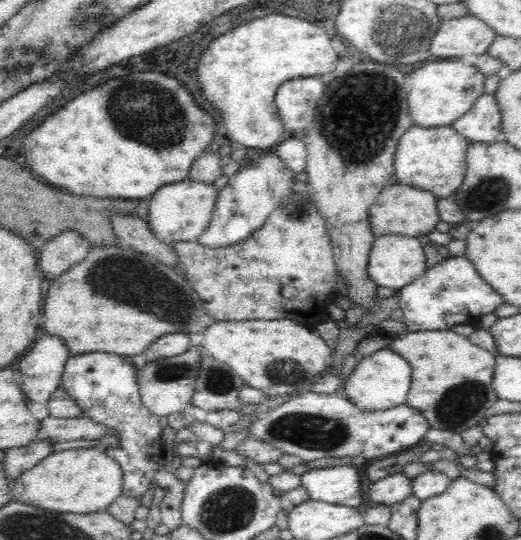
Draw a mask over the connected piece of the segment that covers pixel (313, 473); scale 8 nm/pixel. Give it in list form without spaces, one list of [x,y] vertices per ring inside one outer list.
[[[352,466],[309,469],[301,475],[301,485],[311,500],[350,508],[363,501],[358,471]]]

